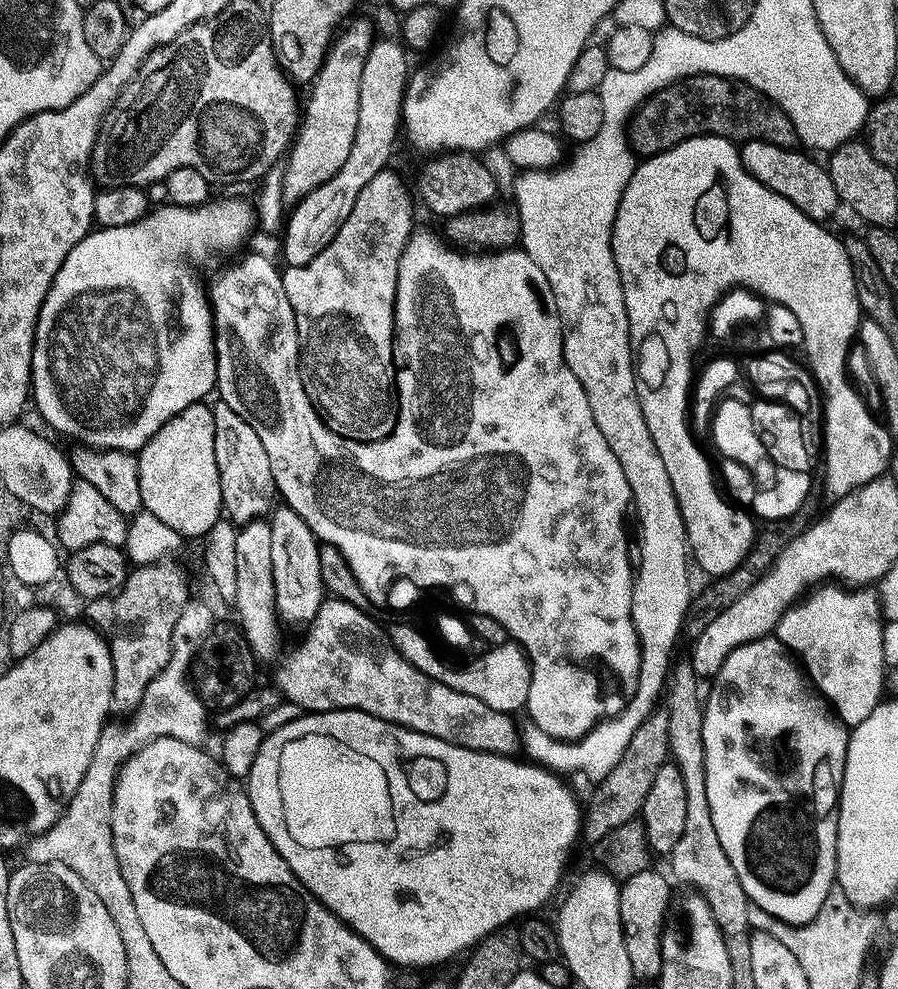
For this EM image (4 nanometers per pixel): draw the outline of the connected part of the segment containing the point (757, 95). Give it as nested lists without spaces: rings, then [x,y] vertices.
[[[691,76],[688,80],[681,80],[679,84],[672,84],[663,88],[655,96],[643,104],[630,120],[630,143],[632,151],[637,157],[660,156],[671,148],[677,148],[682,142],[692,140],[696,136],[723,136],[737,146],[743,146],[751,140],[765,140],[779,148],[795,149],[800,144],[794,122],[770,97],[764,96],[749,84],[741,80],[730,80],[727,76]]]

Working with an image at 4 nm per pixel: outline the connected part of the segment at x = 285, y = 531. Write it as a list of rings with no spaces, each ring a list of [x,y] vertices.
[[[277,507],[271,515],[270,523],[277,613],[285,625],[288,623],[292,626],[307,626],[312,623],[318,610],[326,602],[320,541],[310,530],[309,524],[293,508]]]

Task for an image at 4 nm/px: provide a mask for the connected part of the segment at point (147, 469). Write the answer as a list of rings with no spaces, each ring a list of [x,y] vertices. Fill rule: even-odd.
[[[207,403],[190,406],[182,414],[178,414],[166,427],[160,431],[140,457],[140,485],[142,498],[147,512],[154,514],[154,518],[162,518],[175,532],[185,538],[191,536],[207,537],[208,531],[222,519],[224,499],[222,498],[222,482],[218,474],[218,458],[214,454],[214,426],[215,411]]]

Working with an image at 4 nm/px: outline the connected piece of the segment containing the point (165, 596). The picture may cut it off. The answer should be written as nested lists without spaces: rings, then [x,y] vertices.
[[[161,562],[140,566],[129,575],[124,588],[106,600],[94,600],[87,605],[87,623],[91,624],[101,636],[105,637],[114,658],[114,698],[112,711],[118,717],[131,717],[146,697],[146,690],[163,671],[170,666],[172,647],[174,646],[174,630],[178,620],[182,618],[183,610],[190,601],[188,595],[188,580],[178,572],[172,562]]]

